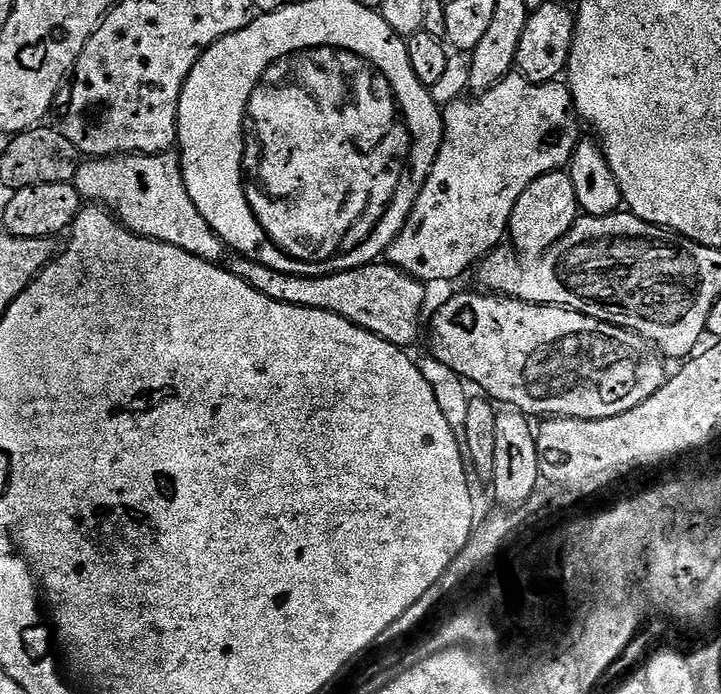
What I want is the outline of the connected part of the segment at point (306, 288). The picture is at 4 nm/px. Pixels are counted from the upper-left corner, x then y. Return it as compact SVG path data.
M239 254L233 255L231 258L233 260L229 259L226 264L228 271L245 280L250 287L258 290L258 294L266 294L266 298L270 298L274 302L282 302L299 308L333 312L346 318L350 323L357 324L359 328L365 328L366 331L372 332L378 338L396 344L402 349L407 349L408 344L414 343L420 336L420 319L424 316L425 285L410 274L403 272L401 268L395 268L393 264L377 262L354 270L342 270L325 276L295 276L294 274L286 274L282 270L270 270L270 266L262 266L256 260L250 260Z

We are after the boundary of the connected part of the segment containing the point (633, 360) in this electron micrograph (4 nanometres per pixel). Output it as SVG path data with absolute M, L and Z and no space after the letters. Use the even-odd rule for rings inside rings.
M483 291L460 292L452 296L432 316L432 360L442 362L442 366L450 366L454 374L458 374L469 385L477 384L479 391L489 400L500 406L507 406L517 412L523 412L529 418L551 418L553 416L569 416L579 420L601 420L602 418L614 418L623 412L634 410L646 398L653 396L664 385L666 371L665 361L661 353L653 345L636 332L628 328L619 328L613 324L602 322L598 318L590 318L586 314L576 312L572 308L558 308L555 304L528 304L524 300L513 300L511 296L503 294L485 294Z

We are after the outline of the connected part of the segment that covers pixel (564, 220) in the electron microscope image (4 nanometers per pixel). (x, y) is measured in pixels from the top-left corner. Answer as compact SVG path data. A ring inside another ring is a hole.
M567 171L548 172L530 182L530 186L526 186L522 198L518 198L514 206L514 214L508 223L511 247L524 258L543 256L550 246L558 243L572 229L577 218L574 182Z

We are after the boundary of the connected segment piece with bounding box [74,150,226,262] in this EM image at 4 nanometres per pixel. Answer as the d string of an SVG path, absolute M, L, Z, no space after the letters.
M169 150L153 156L129 154L88 158L81 163L74 183L85 201L103 206L132 232L178 246L203 260L220 262L225 259L224 241L208 225L206 218L198 214L198 206L194 206L190 190L186 190L179 151Z

